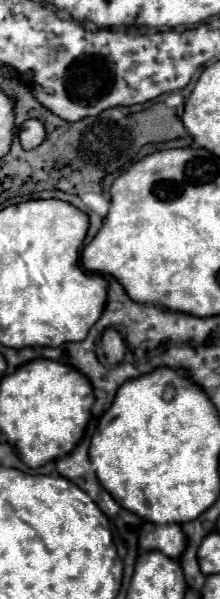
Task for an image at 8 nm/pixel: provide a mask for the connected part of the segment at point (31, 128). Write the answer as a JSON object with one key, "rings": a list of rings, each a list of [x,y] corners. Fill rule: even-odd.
{"rings":[[[28,119],[20,127],[20,135],[18,137],[20,137],[20,143],[22,143],[24,149],[34,149],[44,141],[46,131],[44,131],[44,125],[38,119]]]}

